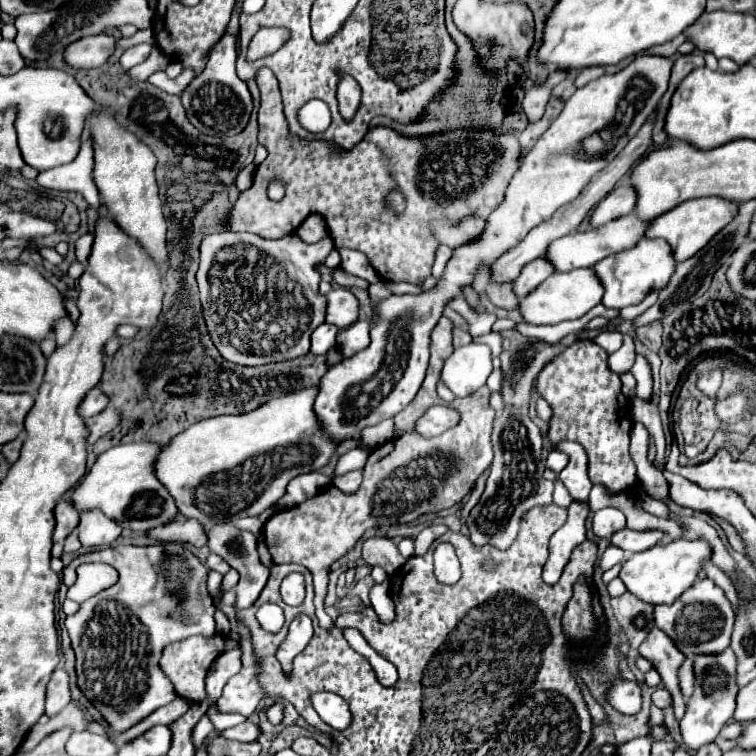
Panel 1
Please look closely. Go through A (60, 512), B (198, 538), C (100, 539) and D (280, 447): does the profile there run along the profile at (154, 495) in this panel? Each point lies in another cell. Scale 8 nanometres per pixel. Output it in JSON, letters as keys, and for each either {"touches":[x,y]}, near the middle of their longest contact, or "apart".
{"A":{"touches":[74,506]},"B":{"touches":[161,524]},"C":{"touches":[105,516]},"D":{"touches":[164,484]}}

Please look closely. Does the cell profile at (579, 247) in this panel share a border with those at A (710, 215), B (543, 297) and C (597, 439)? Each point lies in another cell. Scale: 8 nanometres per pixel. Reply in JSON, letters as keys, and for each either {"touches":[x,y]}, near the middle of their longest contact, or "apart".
{"A":{"touches":[645,229]},"B":{"touches":[573,269]},"C":"apart"}

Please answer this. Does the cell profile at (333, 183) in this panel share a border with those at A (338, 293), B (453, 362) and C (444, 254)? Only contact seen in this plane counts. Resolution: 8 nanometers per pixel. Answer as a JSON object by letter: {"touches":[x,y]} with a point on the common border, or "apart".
{"A":"apart","B":"apart","C":{"touches":[433,259]}}

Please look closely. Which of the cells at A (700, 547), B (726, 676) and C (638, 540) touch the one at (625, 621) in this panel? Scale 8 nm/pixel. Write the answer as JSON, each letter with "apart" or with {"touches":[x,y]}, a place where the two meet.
{"A":{"touches":[639,598]},"B":"apart","C":"apart"}

